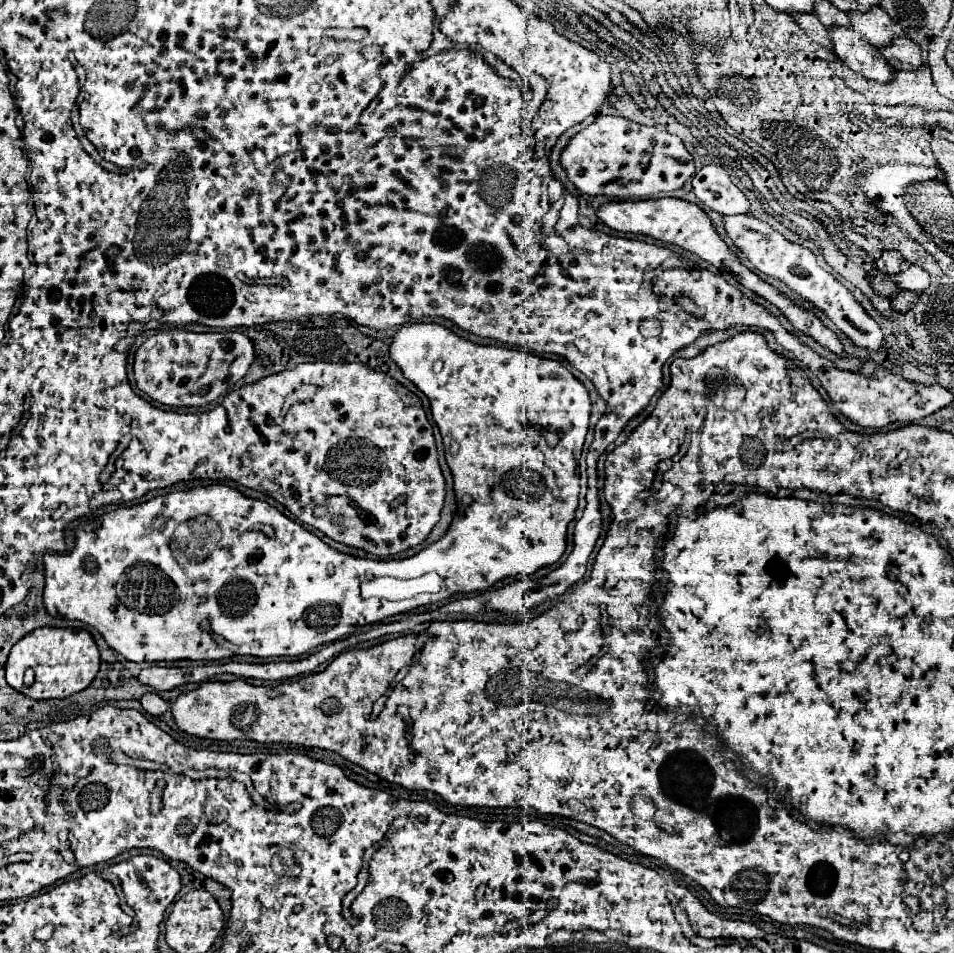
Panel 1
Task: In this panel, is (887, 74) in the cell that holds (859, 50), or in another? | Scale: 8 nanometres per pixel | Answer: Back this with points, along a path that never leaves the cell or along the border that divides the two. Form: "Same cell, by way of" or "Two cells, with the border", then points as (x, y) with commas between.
Same cell, by way of (869, 65)

